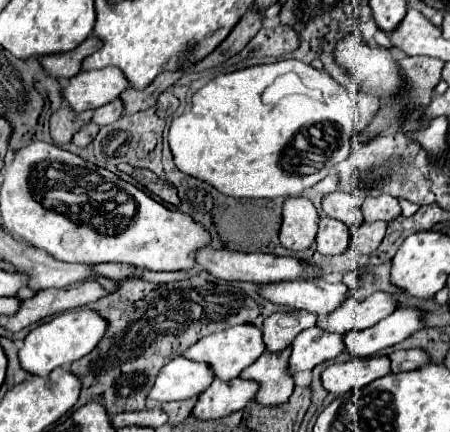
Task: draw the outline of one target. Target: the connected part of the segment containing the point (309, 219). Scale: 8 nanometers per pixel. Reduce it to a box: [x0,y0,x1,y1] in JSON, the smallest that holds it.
[279,197,319,249]

